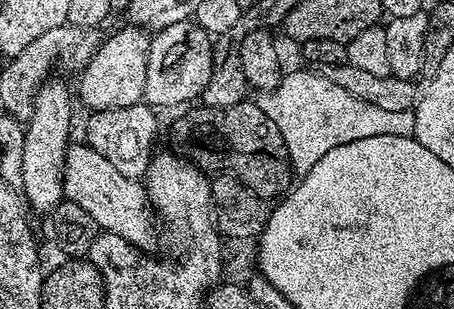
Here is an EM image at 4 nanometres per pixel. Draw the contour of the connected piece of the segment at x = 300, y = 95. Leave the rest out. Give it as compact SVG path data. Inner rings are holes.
M294 70L288 73L287 71L281 77L274 91L262 92L257 95L259 108L280 130L280 134L286 142L289 163L297 175L303 176L308 173L324 154L329 153L336 146L346 145L347 142L380 136L412 136L415 133L416 115L412 110L397 112L378 108L378 106L352 95L348 90L344 90L339 84L326 79L319 72L308 71L312 72Z

